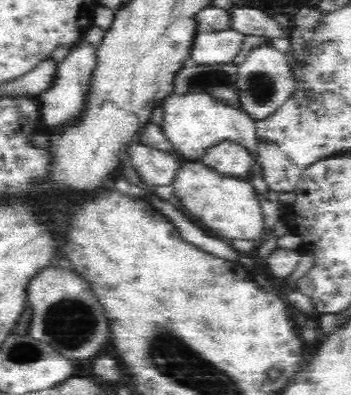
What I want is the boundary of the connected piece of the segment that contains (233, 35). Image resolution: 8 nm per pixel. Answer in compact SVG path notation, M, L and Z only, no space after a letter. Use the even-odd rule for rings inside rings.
M231 28L220 32L201 31L196 38L192 56L186 67L210 66L210 64L228 64L240 54L245 34Z

